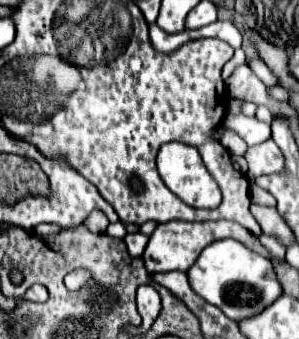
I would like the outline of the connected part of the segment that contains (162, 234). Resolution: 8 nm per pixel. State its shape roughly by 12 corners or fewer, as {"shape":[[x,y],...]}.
{"shape":[[231,221],[155,227],[143,253],[149,273],[187,271],[213,241],[233,237],[271,259]]}

